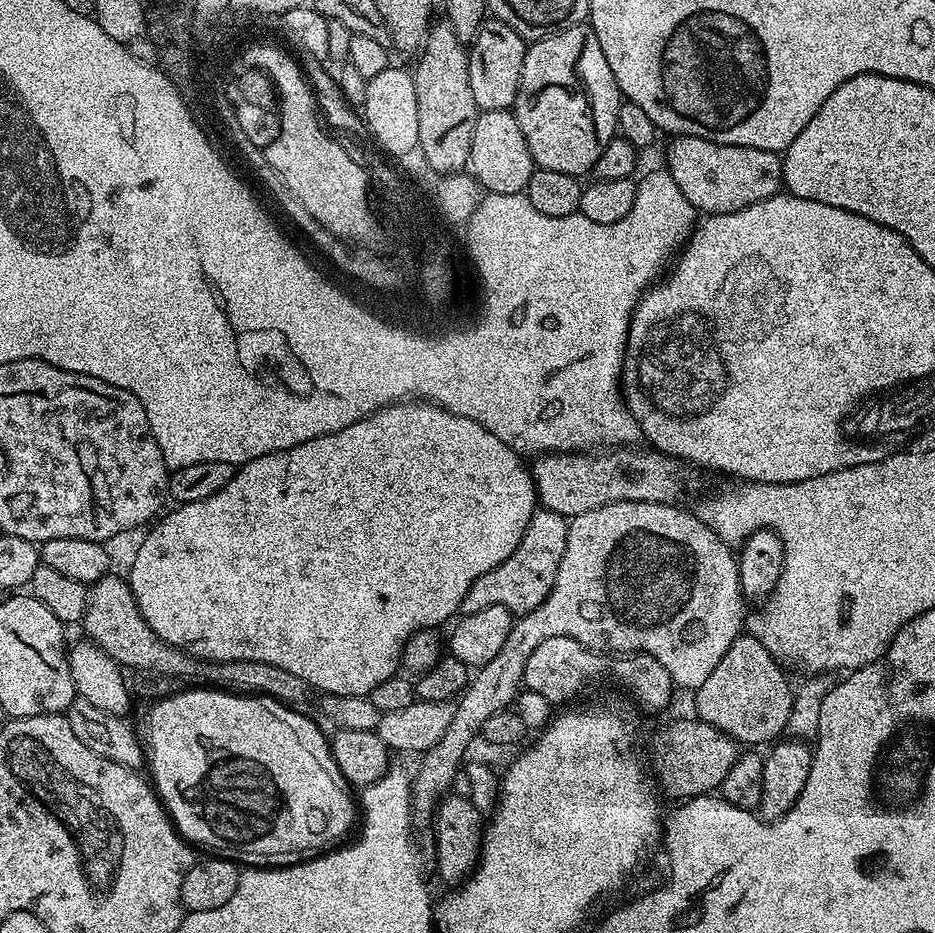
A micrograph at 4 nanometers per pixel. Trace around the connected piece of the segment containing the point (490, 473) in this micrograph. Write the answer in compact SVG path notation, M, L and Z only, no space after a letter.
M427 402L387 404L385 408L380 408L374 414L354 422L354 426L346 426L346 430L338 430L334 434L326 434L322 438L314 438L310 442L302 442L298 446L287 448L281 452L271 452L262 458L254 458L250 462L239 465L233 471L230 482L226 482L226 486L222 486L222 490L218 490L218 494L210 494L210 498L202 498L202 502L176 504L173 507L173 512L165 511L143 533L143 535L145 534L144 541L136 548L136 557L132 560L132 569L126 572L126 579L128 585L132 587L134 598L138 602L138 610L142 610L142 618L146 618L150 630L154 630L154 634L158 634L160 640L173 644L176 648L190 653L192 656L199 656L205 662L218 664L242 662L243 660L246 662L266 662L270 666L278 666L278 670L290 670L290 674L302 678L302 682L306 682L309 689L316 691L317 688L320 694L367 696L374 690L374 686L378 686L378 682L386 682L386 678L397 675L398 669L401 667L400 655L410 636L423 628L439 629L440 624L446 623L445 625L447 625L460 612L462 598L466 598L470 586L474 586L474 582L478 582L478 578L482 578L482 574L486 574L490 570L494 570L494 566L506 562L506 558L510 558L510 554L514 554L514 550L518 550L518 542L522 542L522 534L526 534L526 530L530 526L530 518L538 510L536 483L532 481L529 465L527 463L524 465L524 459L525 457L521 453L515 452L510 446L506 446L506 442L502 442L502 438L498 438L490 430L478 426L478 422L474 422L470 418L462 418L458 414L447 412L445 408L437 408L435 404Z

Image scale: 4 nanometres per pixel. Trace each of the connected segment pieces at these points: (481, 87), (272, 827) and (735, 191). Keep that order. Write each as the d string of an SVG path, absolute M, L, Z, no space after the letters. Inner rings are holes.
M495 18L485 19L484 25L468 48L468 73L470 91L480 112L508 110L515 105L516 95L522 78L522 62L526 51L526 41L506 22Z
M193 687L187 692L179 692L173 696L167 696L164 700L155 701L155 703L149 707L152 709L148 712L148 740L146 736L146 744L150 749L150 768L152 764L152 776L150 775L150 780L154 785L156 795L159 796L161 804L164 805L172 823L176 826L176 831L180 833L181 837L183 837L185 841L191 842L193 845L201 844L202 847L209 848L209 850L212 851L209 853L215 854L217 857L233 861L240 866L251 866L253 868L288 868L291 864L302 864L305 860L314 860L317 856L322 856L325 852L335 849L337 845L343 841L340 839L351 830L352 819L354 819L355 816L357 819L358 816L358 808L354 803L354 796L351 796L353 793L349 791L350 786L346 782L342 770L338 770L338 766L334 762L329 737L327 735L323 736L323 734L320 733L319 726L316 725L310 717L303 716L300 710L286 704L281 704L280 701L274 700L270 696L261 696L259 694L233 694L223 690L211 690L212 692L207 692L204 688L195 688L196 687Z
M678 136L668 148L666 170L678 182L697 213L717 216L742 210L777 195L784 182L781 157L770 150L710 142L697 136Z

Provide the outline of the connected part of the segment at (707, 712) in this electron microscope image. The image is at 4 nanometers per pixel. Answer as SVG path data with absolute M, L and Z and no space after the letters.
M742 634L732 643L730 650L726 650L726 654L722 654L718 666L714 666L714 674L710 674L710 678L706 678L706 682L702 682L702 686L695 689L695 715L699 719L705 720L710 726L731 736L737 745L771 745L777 738L785 735L794 699L794 691L792 692L791 686L788 685L783 671L785 672L785 669L780 661L776 660L756 638L750 634Z

